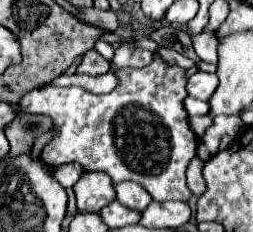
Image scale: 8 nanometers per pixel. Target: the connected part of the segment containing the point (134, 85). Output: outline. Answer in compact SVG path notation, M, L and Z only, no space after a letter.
M158 53L150 65L142 69L120 67L114 71L118 77L118 87L106 95L94 95L88 91L80 91L80 87L38 87L32 89L22 99L22 109L32 115L48 115L54 121L56 137L44 147L42 157L50 167L58 167L64 163L80 163L86 171L104 171L112 177L114 183L120 181L136 181L144 185L144 189L152 195L154 201L188 201L192 191L186 187L186 167L196 155L198 137L192 133L188 125L188 113L182 105L186 99L186 69L178 65L170 65Z

